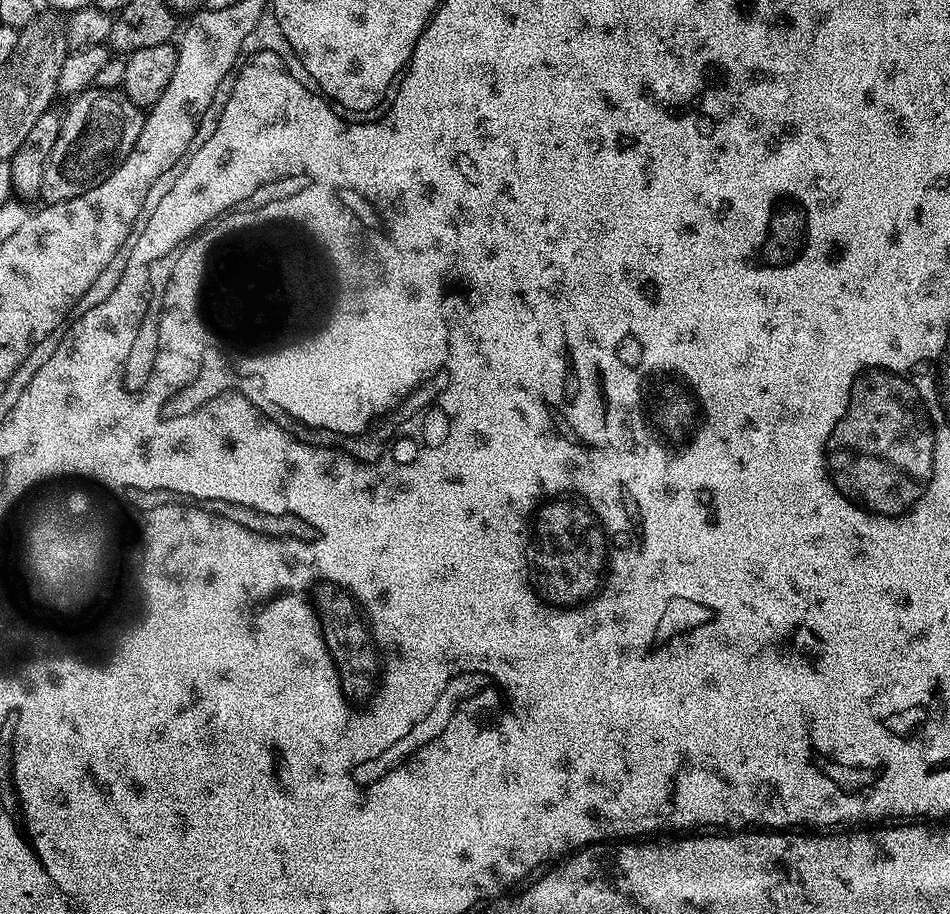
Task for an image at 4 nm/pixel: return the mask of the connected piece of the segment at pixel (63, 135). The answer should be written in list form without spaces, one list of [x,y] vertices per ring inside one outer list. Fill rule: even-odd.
[[[93,86],[69,104],[72,105],[69,106],[68,113],[63,113],[60,122],[58,142],[54,142],[54,150],[50,150],[50,158],[46,162],[46,174],[42,174],[40,200],[44,204],[66,202],[98,186],[130,155],[134,150],[134,142],[138,142],[138,134],[142,134],[145,113],[137,104],[130,102],[130,98],[125,96],[123,91]]]

